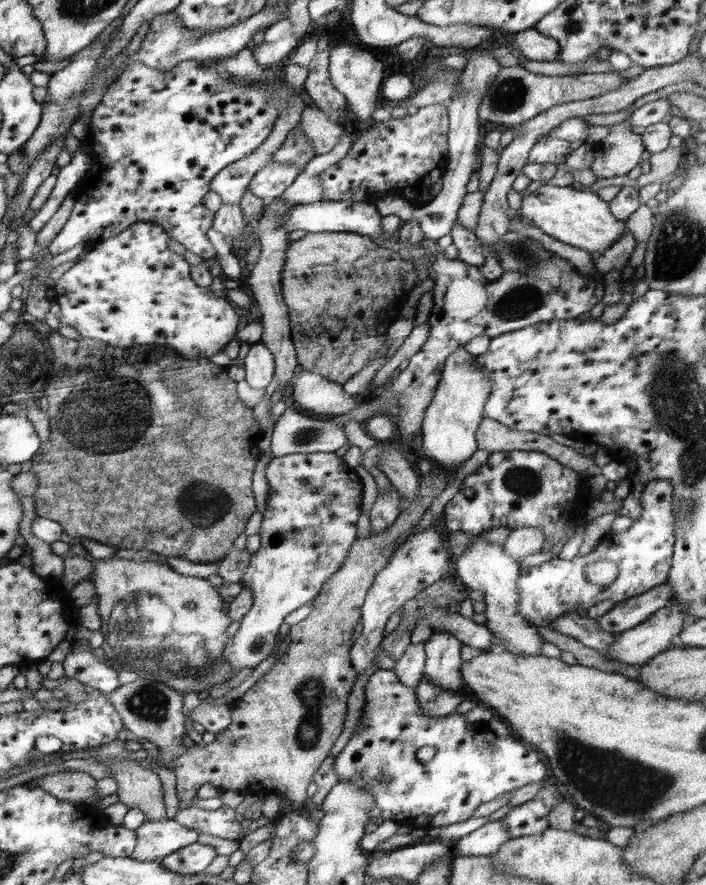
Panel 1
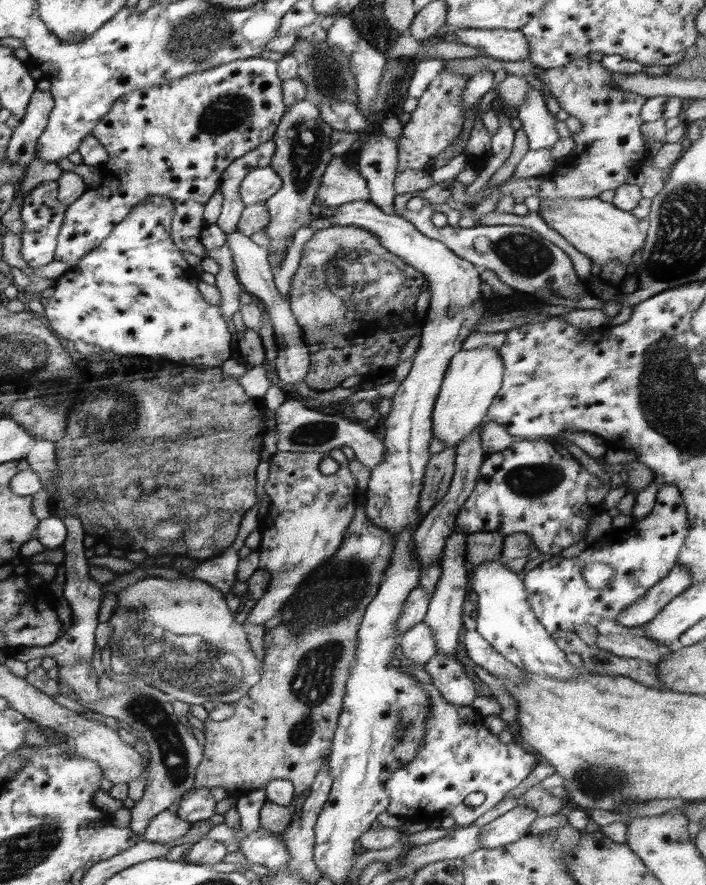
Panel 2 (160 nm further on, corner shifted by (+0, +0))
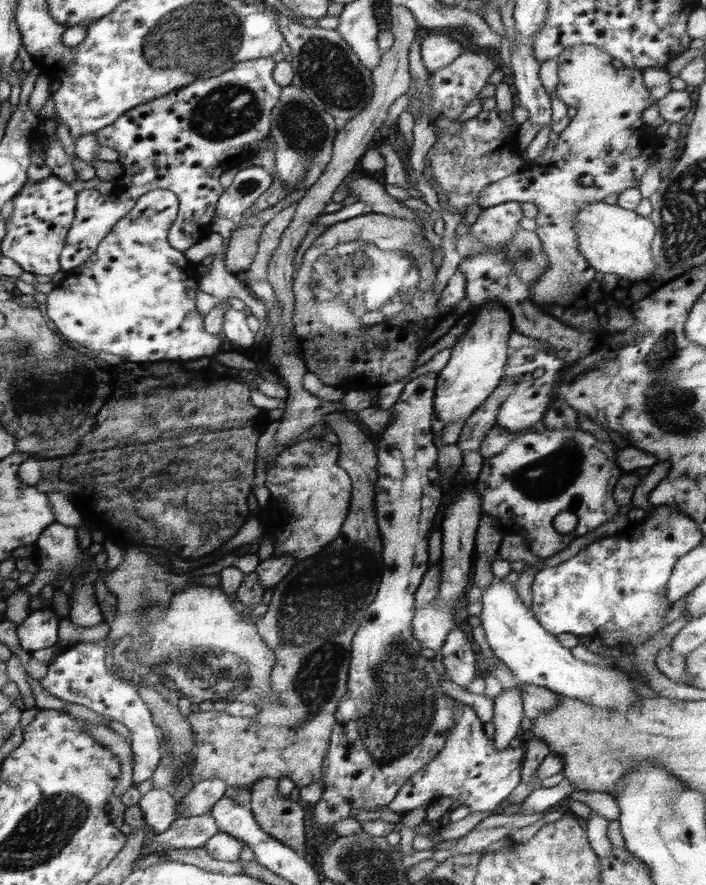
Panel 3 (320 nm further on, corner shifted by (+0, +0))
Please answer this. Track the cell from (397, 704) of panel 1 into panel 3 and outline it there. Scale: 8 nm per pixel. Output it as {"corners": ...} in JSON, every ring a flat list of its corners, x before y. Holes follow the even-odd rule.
{"corners":[[458,701,454,706,455,725,449,730,442,751,406,781,388,805,392,812,408,813,422,804,431,805,440,796,451,796,454,806,467,805,471,812,491,811,504,803,521,783,525,750,522,747,509,747,496,751,493,739,484,733,484,722,476,716,474,709]]}

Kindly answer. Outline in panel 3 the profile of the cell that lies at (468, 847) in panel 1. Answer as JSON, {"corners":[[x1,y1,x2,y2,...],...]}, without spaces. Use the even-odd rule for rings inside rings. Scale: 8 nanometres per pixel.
{"corners":[[564,777,556,786,537,786,521,803,522,814,534,814,551,811,569,796,571,792,576,792,575,784]]}

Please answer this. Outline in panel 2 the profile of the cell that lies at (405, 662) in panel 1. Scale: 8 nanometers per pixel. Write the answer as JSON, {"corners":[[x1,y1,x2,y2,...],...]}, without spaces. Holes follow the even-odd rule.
{"corners":[[420,622,417,626,412,626,399,642,401,650,408,658,410,665,416,666,428,663,436,655,436,640,434,632,428,628,428,624]]}

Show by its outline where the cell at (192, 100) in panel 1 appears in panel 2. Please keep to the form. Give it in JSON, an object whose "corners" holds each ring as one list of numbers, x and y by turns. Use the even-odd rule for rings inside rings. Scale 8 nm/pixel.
{"corners":[[261,57,244,58,215,66,210,70,200,70,196,74,187,74,184,78,177,78,172,82,164,82,162,86,147,86,142,90,131,90,128,94,125,94,122,98,114,102,108,114,106,114,100,122,96,123,96,126,94,126,91,132,91,136,94,136,94,138,106,148,106,152,108,152,108,160,106,160,106,163,96,167,101,174,101,184,97,188,87,187,88,189,84,194,80,196,72,206,68,206,66,213,64,213,62,229,60,229,57,238,55,260,67,263,78,262,82,256,94,250,105,238,108,238,112,229,126,219,126,216,130,214,130,210,132,210,134,206,146,202,150,196,170,198,174,214,171,221,171,237,174,244,176,244,182,252,191,252,192,254,198,255,201,259,206,258,206,248,200,242,200,236,202,230,208,227,209,224,205,222,203,213,206,203,214,196,216,191,220,190,218,186,219,178,234,160,250,153,250,151,254,150,258,145,273,139,276,127,287,108,283,101,283,80,278,76,277,63,276,61]]}

